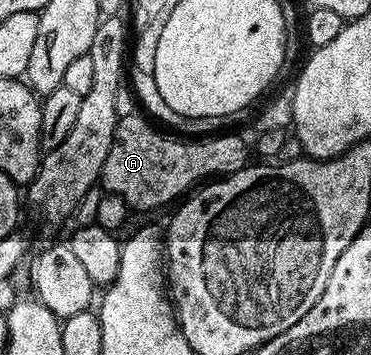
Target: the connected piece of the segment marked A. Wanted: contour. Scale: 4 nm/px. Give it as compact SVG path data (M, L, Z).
M127 114L117 121L114 144L110 148L110 156L106 156L100 182L109 195L120 197L133 211L156 210L167 202L175 203L197 184L213 176L233 174L249 165L249 143L247 146L236 134L224 132L219 136L204 136L199 140L183 142L180 138L171 138L170 135L163 134L168 132L157 128L147 117L144 119L136 114Z

